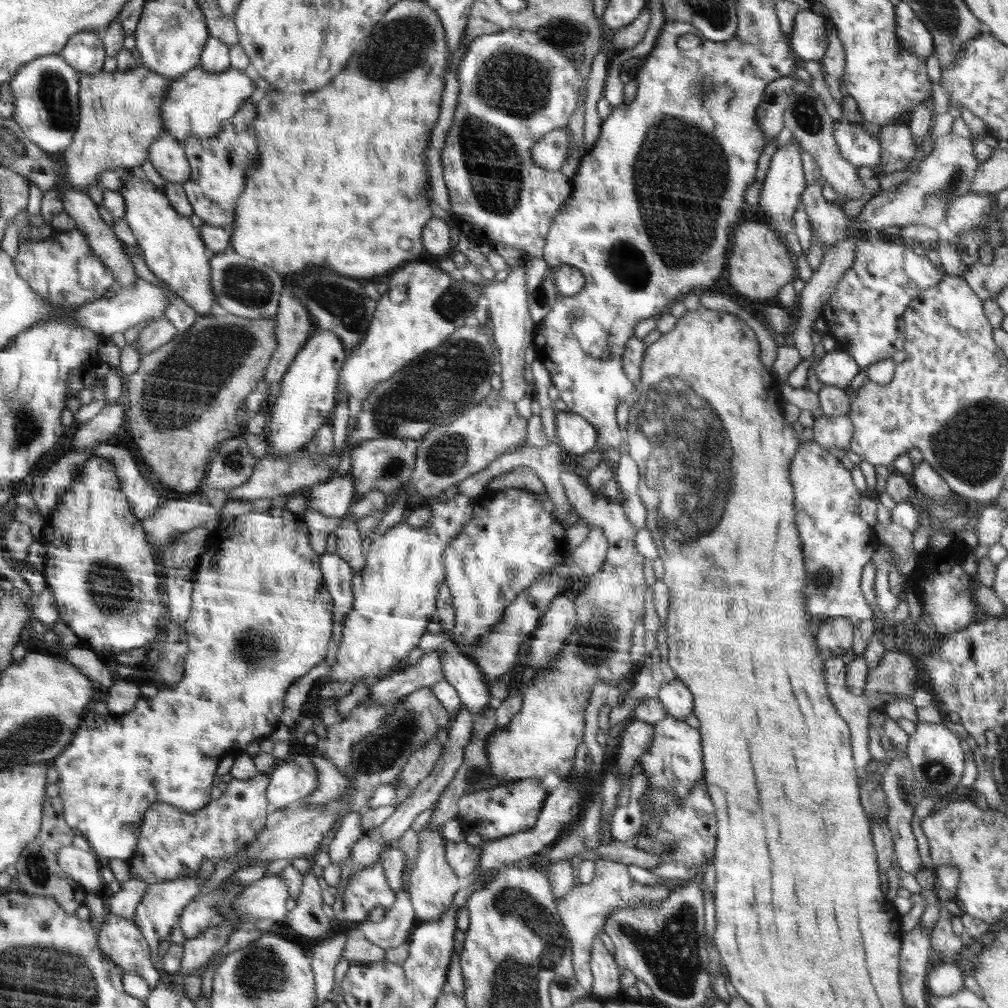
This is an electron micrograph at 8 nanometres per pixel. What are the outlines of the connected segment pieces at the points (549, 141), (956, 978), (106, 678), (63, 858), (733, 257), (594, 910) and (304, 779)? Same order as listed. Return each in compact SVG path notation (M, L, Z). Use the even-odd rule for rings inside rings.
M559 128L547 132L532 149L532 162L548 171L559 172L573 148L570 131Z
M935 962L927 973L927 988L938 996L952 996L964 986L962 971L954 962Z
M80 644L74 648L66 648L65 656L69 663L74 664L75 668L79 669L79 672L96 680L106 689L109 689L114 683L111 670L88 646Z
M63 845L58 851L57 861L67 876L79 882L87 892L100 888L100 866L90 851L80 850L74 845Z
M740 222L732 240L734 240L734 246L728 258L728 276L734 290L738 290L738 294L745 300L746 298L762 301L774 299L782 286L794 284L798 280L795 258L788 249L784 237L781 237L768 224Z
M598 856L592 857L595 864L594 877L589 884L575 885L561 899L557 900L557 913L560 915L562 928L568 936L573 964L574 977L587 994L593 992L593 974L590 966L592 945L597 934L603 931L607 916L619 907L633 906L641 902L655 904L664 900L671 889L667 885L642 884L634 880L628 872L627 865L605 860Z
M296 756L292 762L282 764L278 761L277 765L272 769L271 786L267 791L268 802L271 802L271 812L278 809L286 809L292 804L297 804L302 799L306 799L308 795L314 794L319 786L319 771L314 761L308 756Z

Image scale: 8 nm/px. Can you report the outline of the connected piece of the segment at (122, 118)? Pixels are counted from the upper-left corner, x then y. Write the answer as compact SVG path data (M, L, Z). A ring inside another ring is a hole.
M144 64L111 73L79 73L79 126L74 142L61 152L65 174L42 196L41 214L46 223L64 212L62 190L76 188L87 194L90 185L99 187L98 174L112 169L140 167L150 159L150 146L165 132L162 108L171 79L147 69Z

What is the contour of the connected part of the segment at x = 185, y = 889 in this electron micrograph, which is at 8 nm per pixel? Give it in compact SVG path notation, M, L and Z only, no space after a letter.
M198 870L196 875L184 877L183 879L149 885L146 894L143 894L140 904L136 907L132 920L136 921L136 924L142 930L154 955L159 953L159 944L162 940L168 940L171 931L179 924L179 918L186 910L187 904L190 904L191 900L196 898L204 883Z

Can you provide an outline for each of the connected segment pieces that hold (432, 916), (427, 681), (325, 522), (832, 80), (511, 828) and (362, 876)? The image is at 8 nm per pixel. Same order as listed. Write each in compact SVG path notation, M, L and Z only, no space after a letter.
M427 824L419 834L419 853L415 860L414 870L409 876L409 897L415 910L418 921L438 920L452 904L454 895L458 892L464 881L455 875L452 867L444 856L446 839L442 835L443 826Z
M436 651L424 653L418 664L406 667L400 673L386 676L368 687L368 698L378 704L390 705L400 702L412 692L425 687L432 687L441 682L442 659Z
M316 509L306 510L302 517L304 524L308 527L310 546L322 556L327 547L328 537L337 530L343 521L343 517L325 517Z
M826 21L828 27L827 37L829 40L828 46L826 47L826 52L821 58L821 65L824 71L824 77L826 84L832 97L838 103L838 107L841 104L841 98L843 97L839 89L839 80L843 75L845 67L845 50L843 44L838 38L837 32L834 26L829 25L829 21Z
M522 779L500 784L461 796L457 803L457 816L453 820L459 823L465 835L476 832L483 841L503 839L517 832L527 831L535 825L548 793L542 786L541 779Z
M381 859L364 867L360 872L352 873L342 895L342 914L347 920L362 922L374 908L381 906L388 911L398 898L390 890Z

